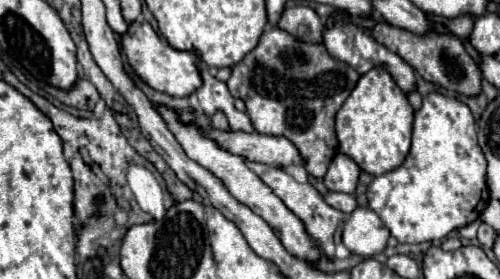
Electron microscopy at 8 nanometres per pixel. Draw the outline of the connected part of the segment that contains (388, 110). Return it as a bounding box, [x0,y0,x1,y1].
[336,68,414,176]

